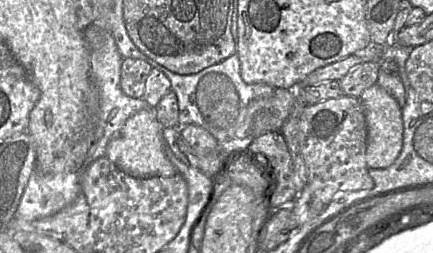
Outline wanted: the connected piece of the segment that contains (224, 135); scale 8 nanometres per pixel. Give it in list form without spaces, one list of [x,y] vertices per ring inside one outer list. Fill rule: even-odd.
[[[237,53],[232,54],[221,62],[211,66],[211,69],[202,71],[191,76],[175,76],[174,72],[165,68],[168,71],[164,74],[171,83],[171,90],[176,94],[179,107],[179,125],[183,127],[186,125],[198,125],[209,131],[215,139],[220,143],[227,143],[228,140],[235,139],[235,133],[238,127],[243,123],[247,108],[251,101],[256,99],[268,98],[274,94],[275,88],[263,84],[254,83],[248,84],[243,81],[240,74],[240,60]]]

